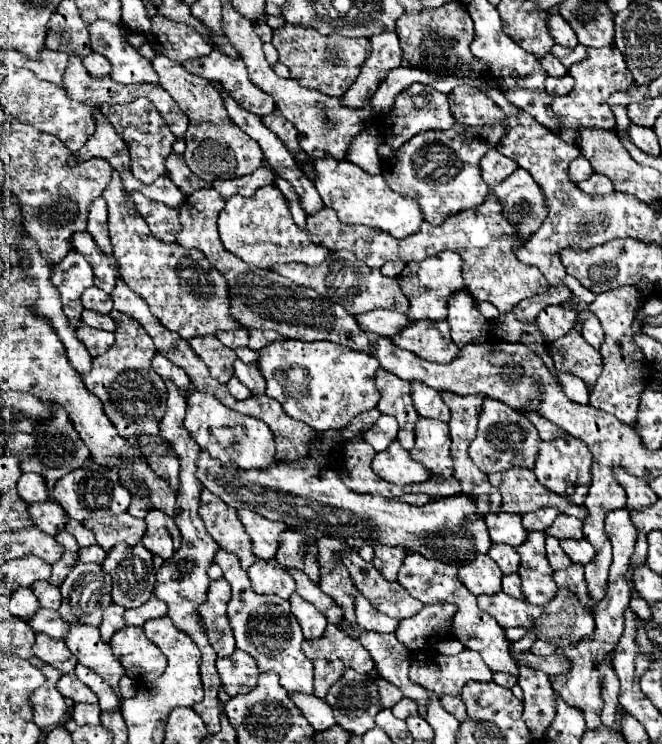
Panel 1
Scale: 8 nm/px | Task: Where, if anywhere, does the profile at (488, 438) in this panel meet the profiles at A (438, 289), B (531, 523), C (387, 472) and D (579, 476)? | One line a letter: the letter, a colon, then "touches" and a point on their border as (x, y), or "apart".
A: apart
B: apart
C: apart
D: touches (537, 455)

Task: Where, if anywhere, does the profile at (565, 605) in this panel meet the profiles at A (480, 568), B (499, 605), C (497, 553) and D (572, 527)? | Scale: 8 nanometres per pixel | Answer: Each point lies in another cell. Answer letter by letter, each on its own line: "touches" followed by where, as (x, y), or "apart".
A: apart
B: touches (538, 617)
C: apart
D: apart

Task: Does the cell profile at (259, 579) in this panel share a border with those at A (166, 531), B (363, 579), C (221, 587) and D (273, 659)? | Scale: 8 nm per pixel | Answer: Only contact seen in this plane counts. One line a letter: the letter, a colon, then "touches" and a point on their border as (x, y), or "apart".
A: apart
B: apart
C: apart
D: touches (260, 593)

